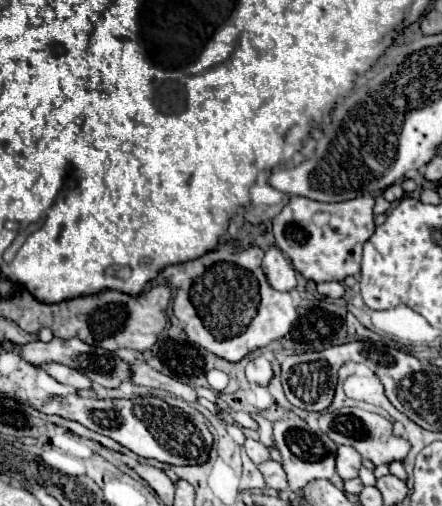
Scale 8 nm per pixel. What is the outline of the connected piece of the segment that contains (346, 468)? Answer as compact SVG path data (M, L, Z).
M338 446L338 456L336 456L336 472L344 480L358 478L358 472L362 468L362 456L354 452L350 446Z

